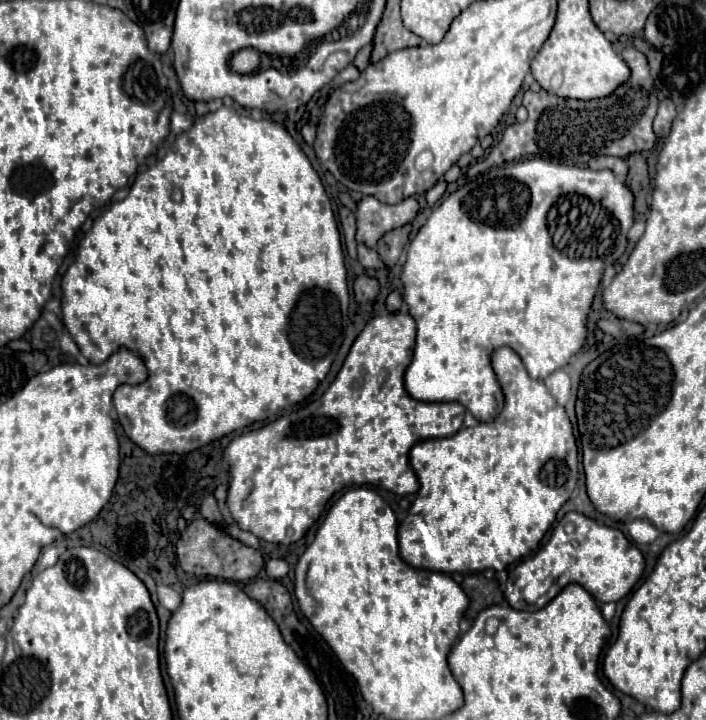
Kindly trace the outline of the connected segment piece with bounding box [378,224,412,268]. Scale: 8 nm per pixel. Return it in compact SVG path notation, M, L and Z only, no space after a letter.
M406 224L406 226L402 226L402 228L396 228L396 230L388 232L388 234L384 234L384 236L378 240L378 254L380 254L382 262L386 264L386 268L392 268L392 266L398 262L404 244L406 244L408 238L410 238L410 230L412 230L412 226Z

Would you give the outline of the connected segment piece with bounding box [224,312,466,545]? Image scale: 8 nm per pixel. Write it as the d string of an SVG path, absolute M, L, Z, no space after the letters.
M394 312L394 314L388 314L388 316L376 316L372 318L364 330L358 334L358 338L354 340L336 380L330 384L330 388L322 394L322 398L318 398L316 402L304 406L304 408L298 408L294 412L288 412L272 422L268 422L266 426L258 428L258 430L252 430L252 432L246 432L246 434L240 434L240 436L234 436L232 442L224 448L224 462L228 464L228 474L230 474L230 482L228 482L228 508L230 508L230 514L232 518L236 520L236 524L242 528L242 530L248 530L252 532L256 538L260 540L266 540L266 542L273 542L278 544L286 543L290 545L300 540L305 534L306 530L318 520L318 516L322 514L326 502L342 488L348 488L348 486L380 486L388 492L394 492L394 494L412 494L418 490L418 480L416 480L416 474L412 472L412 468L408 466L408 452L410 448L420 442L420 440L428 440L428 438L446 438L446 436L452 436L456 434L460 428L462 428L462 420L464 420L464 412L466 408L462 404L456 404L456 402L436 402L436 404L430 404L430 402L416 402L414 398L408 396L408 392L404 390L404 370L408 368L410 360L412 360L412 348L414 348L414 340L416 340L416 324L412 320L410 314L406 312Z

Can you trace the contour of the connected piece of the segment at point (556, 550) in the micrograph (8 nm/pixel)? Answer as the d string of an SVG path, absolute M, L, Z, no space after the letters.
M568 512L552 532L546 548L542 546L534 556L516 564L510 570L510 582L505 585L504 596L516 610L536 612L544 608L564 586L576 582L584 586L600 604L618 602L640 580L644 558L640 550L624 538L620 530L600 526L578 512Z

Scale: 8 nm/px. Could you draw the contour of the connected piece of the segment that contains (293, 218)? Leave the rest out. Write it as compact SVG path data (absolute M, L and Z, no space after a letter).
M228 106L204 114L196 124L192 124L190 130L178 134L174 138L174 144L166 150L164 158L156 160L156 164L138 174L128 196L120 202L112 202L110 208L94 220L92 228L80 240L74 262L62 276L60 286L62 322L80 348L82 356L88 358L88 362L100 364L108 360L108 356L112 356L116 348L128 348L136 352L146 364L148 378L142 384L123 384L116 388L114 408L128 438L144 448L148 454L192 452L234 430L266 420L278 410L308 398L318 388L320 380L324 380L324 376L328 374L330 364L342 344L350 298L342 242L332 204L310 160L284 126L272 120L254 120Z

